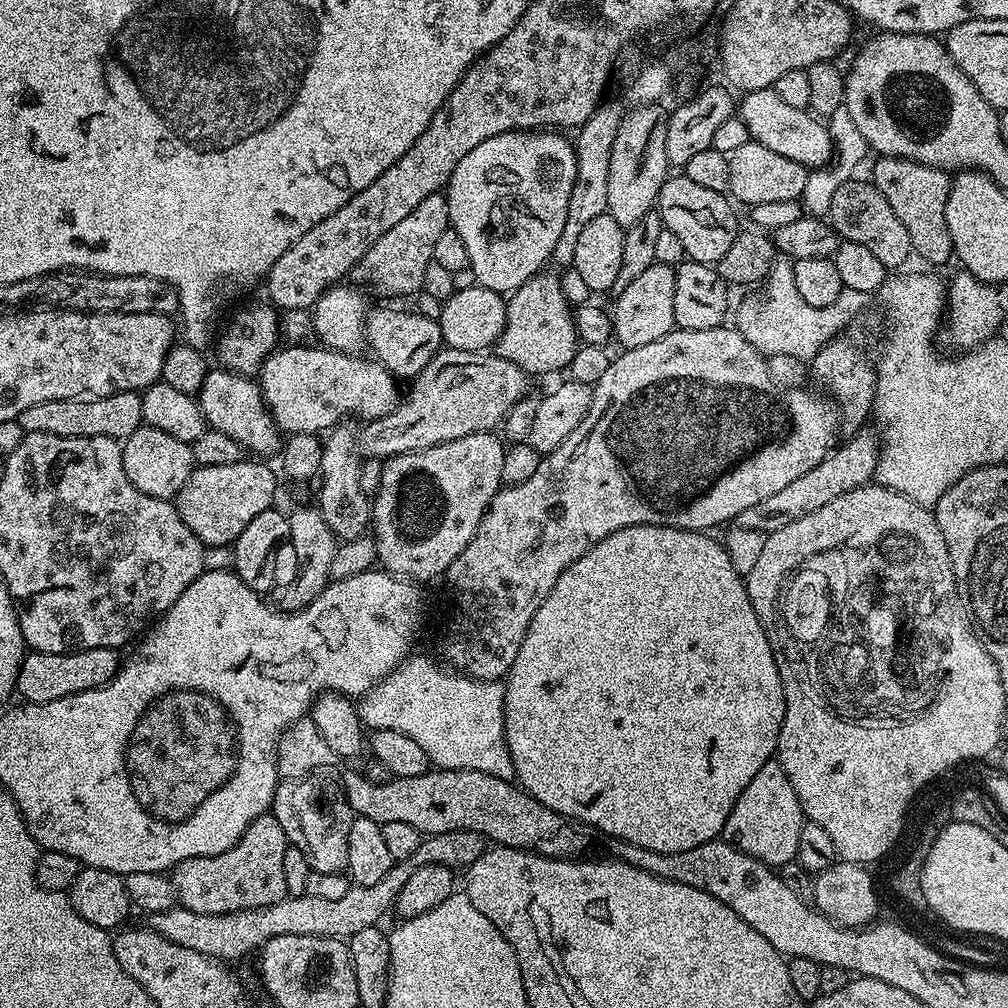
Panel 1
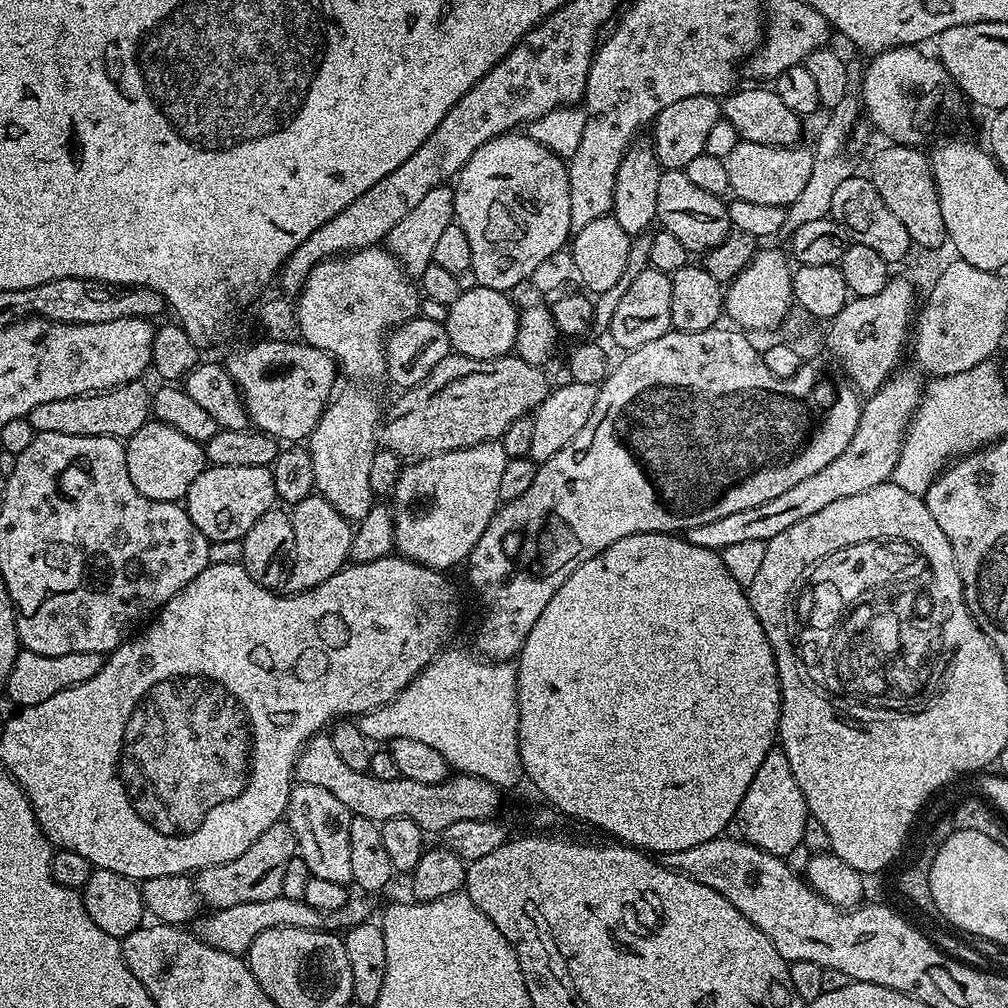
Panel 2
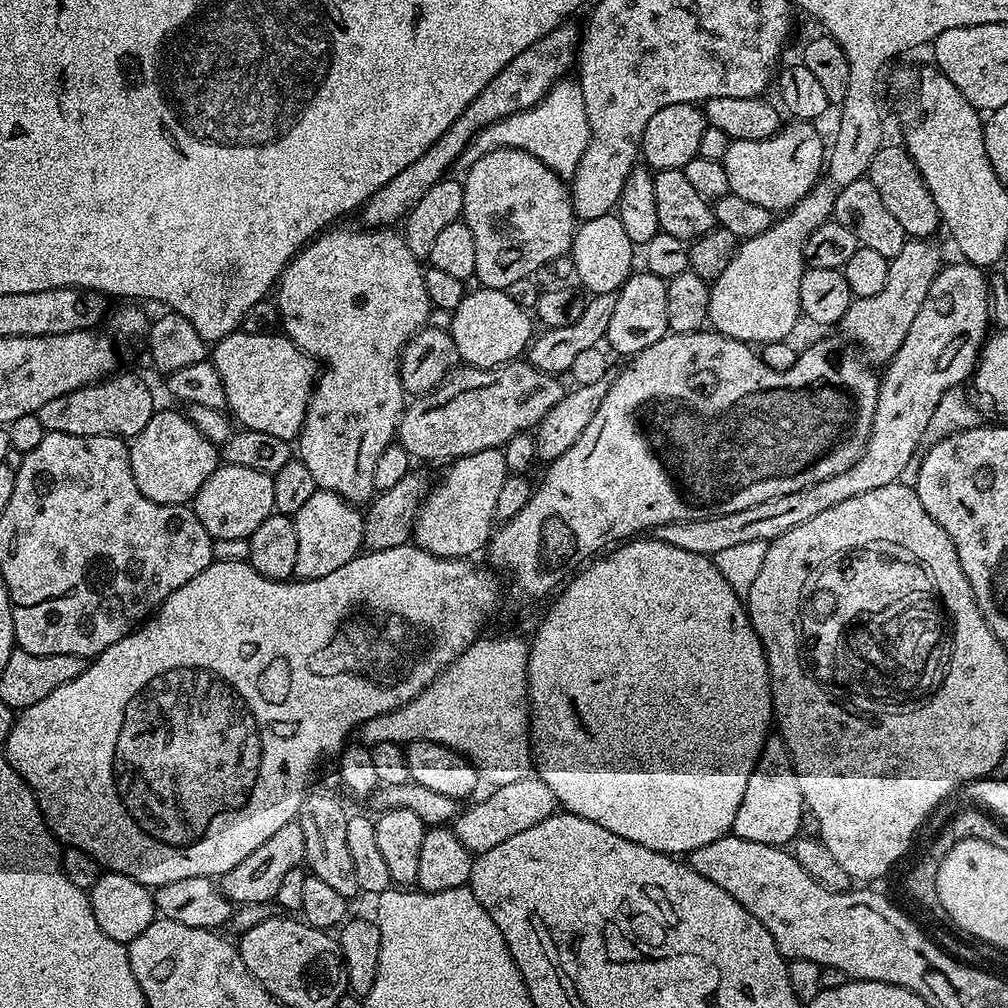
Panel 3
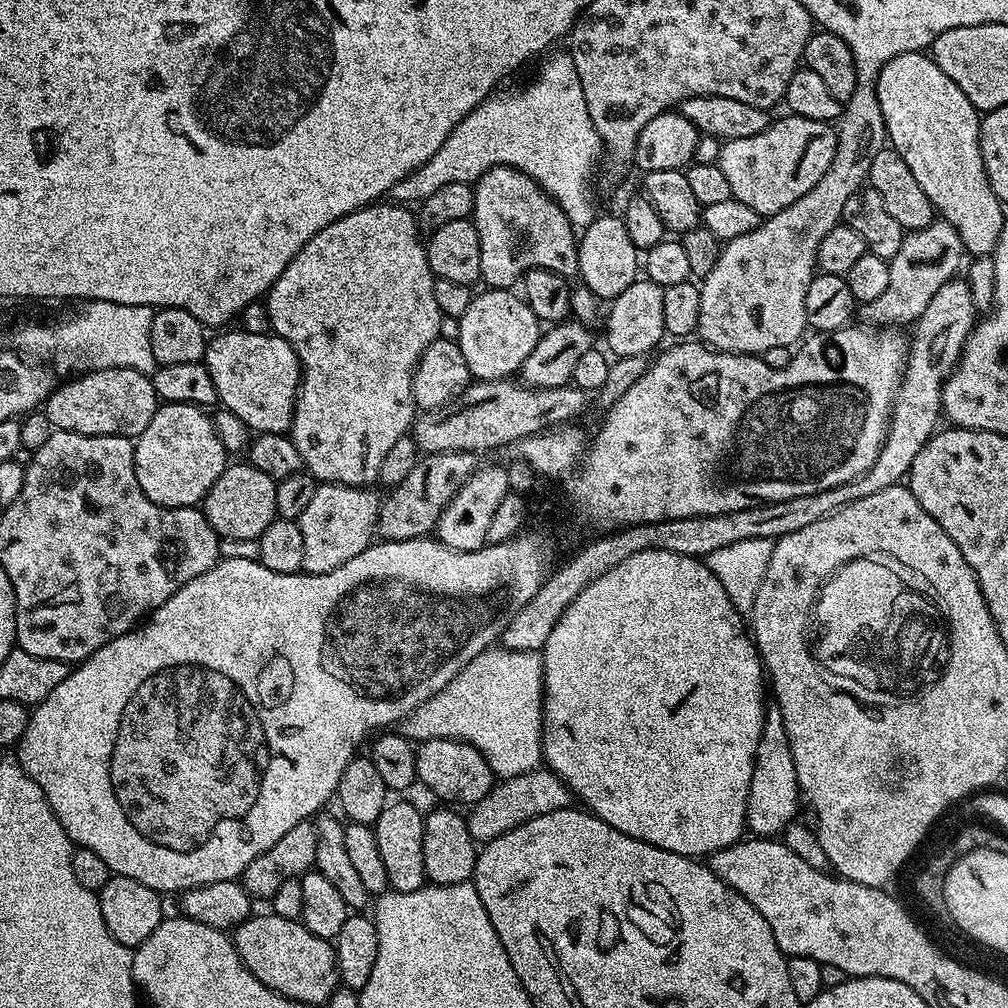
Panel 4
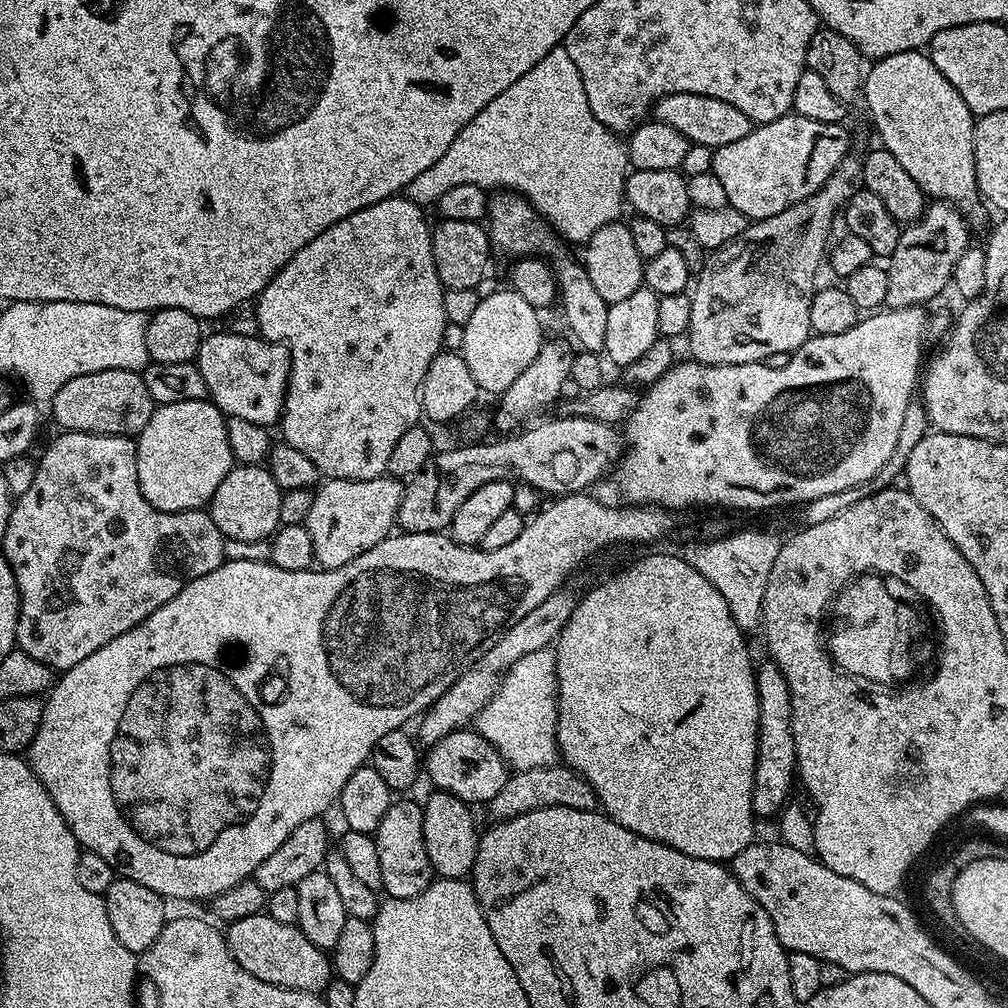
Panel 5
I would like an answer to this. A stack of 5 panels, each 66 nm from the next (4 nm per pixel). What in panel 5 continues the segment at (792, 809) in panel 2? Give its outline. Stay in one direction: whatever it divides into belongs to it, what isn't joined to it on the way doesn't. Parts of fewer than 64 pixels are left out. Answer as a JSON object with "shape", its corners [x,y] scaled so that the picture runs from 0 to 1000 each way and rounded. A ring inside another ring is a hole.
{"shape":[[[765,657],[750,663],[750,684],[752,685],[752,744],[748,764],[748,784],[746,785],[746,805],[751,811],[769,811],[783,797],[782,785],[791,769],[788,728],[786,727],[786,701],[784,685],[776,665]]]}

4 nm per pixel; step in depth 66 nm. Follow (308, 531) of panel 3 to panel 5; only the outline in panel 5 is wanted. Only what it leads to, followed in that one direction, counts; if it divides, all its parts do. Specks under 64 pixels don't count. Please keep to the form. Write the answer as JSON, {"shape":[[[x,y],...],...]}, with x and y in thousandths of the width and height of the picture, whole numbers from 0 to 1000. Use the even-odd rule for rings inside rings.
{"shape":[[[384,470],[366,476],[322,475],[313,485],[312,502],[308,502],[304,517],[312,538],[313,560],[318,564],[343,562],[343,558],[351,558],[351,554],[390,531],[401,485],[394,473]]]}

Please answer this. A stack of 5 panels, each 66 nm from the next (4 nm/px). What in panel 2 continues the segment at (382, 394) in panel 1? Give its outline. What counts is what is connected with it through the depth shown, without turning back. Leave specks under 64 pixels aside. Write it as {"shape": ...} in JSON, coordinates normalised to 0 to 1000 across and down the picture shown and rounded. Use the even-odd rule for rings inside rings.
{"shape":[[[258,335],[255,341],[232,350],[224,357],[224,364],[242,395],[242,407],[246,410],[247,418],[257,428],[272,434],[275,438],[305,438],[334,384],[335,362],[329,352],[301,339],[276,339]]]}

